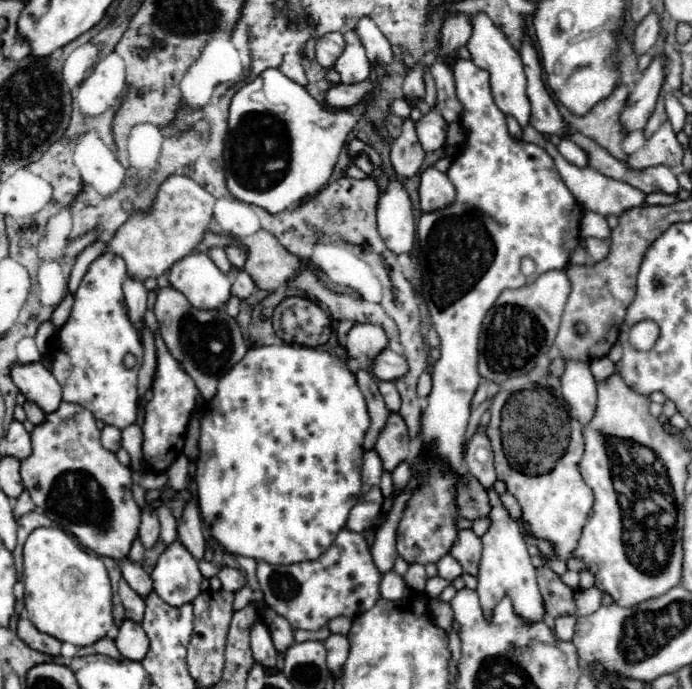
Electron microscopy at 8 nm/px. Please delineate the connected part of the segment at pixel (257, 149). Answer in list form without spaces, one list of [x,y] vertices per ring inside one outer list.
[[[265,70],[253,82],[245,84],[231,102],[229,136],[225,142],[225,174],[229,192],[243,202],[269,210],[271,214],[279,214],[287,210],[293,202],[317,194],[329,182],[339,152],[347,142],[347,134],[361,118],[365,106],[367,100],[349,110],[331,112],[323,108],[315,98],[311,98],[301,84],[289,80],[279,70]]]

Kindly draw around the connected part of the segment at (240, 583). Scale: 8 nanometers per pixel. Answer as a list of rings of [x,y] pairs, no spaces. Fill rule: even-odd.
[[[227,566],[221,568],[217,578],[221,580],[223,590],[229,590],[229,592],[237,592],[239,588],[245,586],[245,576],[239,570],[235,570],[235,568],[227,568]]]

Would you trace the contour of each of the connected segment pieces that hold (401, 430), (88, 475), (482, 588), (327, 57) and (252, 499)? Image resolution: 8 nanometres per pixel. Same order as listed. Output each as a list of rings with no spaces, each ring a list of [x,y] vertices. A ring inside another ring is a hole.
[[[391,414],[385,430],[379,434],[375,452],[381,456],[383,470],[393,472],[397,464],[405,462],[409,456],[409,436],[407,426],[399,414]]]
[[[61,402],[59,410],[35,426],[33,452],[21,462],[21,478],[35,506],[43,508],[59,528],[73,534],[81,546],[97,556],[123,560],[137,538],[141,508],[131,494],[131,470],[101,446],[99,434],[89,410]]]
[[[487,490],[489,500],[491,500],[491,528],[487,530],[487,534],[481,538],[483,540],[483,558],[479,564],[479,574],[477,574],[477,594],[481,600],[481,608],[485,612],[485,620],[491,620],[493,616],[493,608],[495,604],[509,596],[513,602],[513,608],[517,612],[517,616],[521,616],[521,620],[525,620],[525,624],[535,624],[541,622],[545,616],[545,608],[543,608],[543,596],[537,588],[537,578],[535,578],[535,566],[531,564],[531,556],[527,552],[527,544],[523,540],[521,534],[521,526],[517,520],[513,520],[507,510],[503,508],[499,496],[495,490]]]
[[[329,32],[317,40],[317,62],[323,68],[333,68],[337,56],[345,50],[345,40],[341,32]]]
[[[281,344],[281,346],[259,346],[249,348],[245,358],[239,360],[221,380],[215,398],[205,404],[201,416],[201,438],[199,438],[199,458],[197,458],[197,504],[201,518],[209,528],[211,536],[227,552],[235,556],[249,556],[255,560],[265,560],[267,564],[295,564],[305,560],[317,560],[329,544],[335,540],[337,532],[345,526],[345,520],[359,500],[361,492],[361,464],[363,464],[363,436],[369,428],[369,414],[365,408],[365,398],[357,386],[355,374],[345,366],[333,362],[329,352],[317,348],[305,348],[299,344]]]

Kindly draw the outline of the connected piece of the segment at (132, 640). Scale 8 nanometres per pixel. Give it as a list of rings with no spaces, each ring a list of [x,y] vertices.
[[[125,620],[121,624],[115,644],[123,658],[137,660],[137,662],[143,660],[149,650],[149,638],[145,636],[145,630],[141,628],[141,624],[131,622],[131,620]]]

